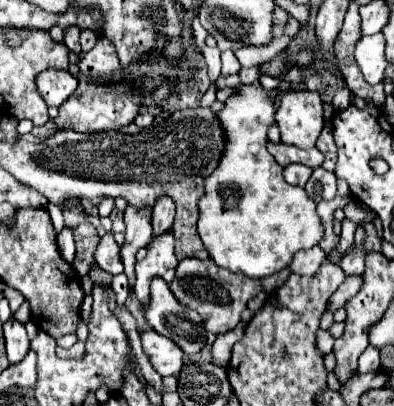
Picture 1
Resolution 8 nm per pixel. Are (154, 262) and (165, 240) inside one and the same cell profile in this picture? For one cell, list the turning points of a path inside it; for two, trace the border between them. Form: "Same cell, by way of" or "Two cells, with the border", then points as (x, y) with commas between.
Same cell, by way of (152, 255)

